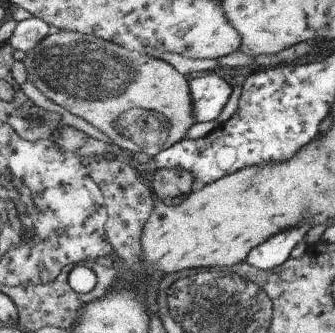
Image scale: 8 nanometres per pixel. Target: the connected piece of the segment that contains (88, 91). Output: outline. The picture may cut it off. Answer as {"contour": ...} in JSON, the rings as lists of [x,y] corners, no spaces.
{"contour":[[[53,30],[26,54],[22,62],[27,70],[27,81],[47,99],[87,121],[131,155],[145,153],[153,158],[183,140],[188,129],[197,123],[192,113],[189,82],[161,59],[124,49],[96,36],[64,30]]]}

